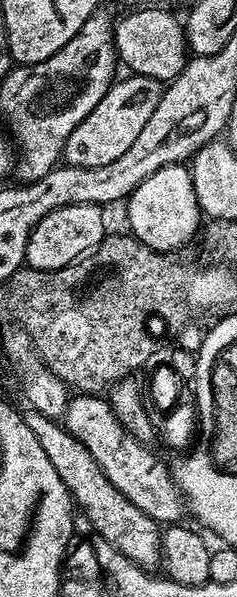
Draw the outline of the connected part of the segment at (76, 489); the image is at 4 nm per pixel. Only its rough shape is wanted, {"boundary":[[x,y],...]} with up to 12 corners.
{"boundary":[[23,418],[95,535],[138,567],[162,560],[161,525],[102,474],[63,423]]}

